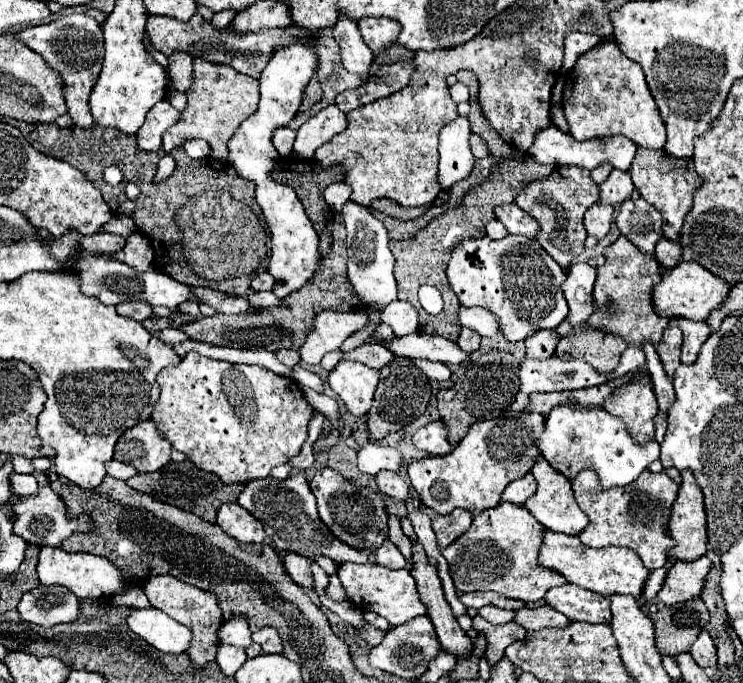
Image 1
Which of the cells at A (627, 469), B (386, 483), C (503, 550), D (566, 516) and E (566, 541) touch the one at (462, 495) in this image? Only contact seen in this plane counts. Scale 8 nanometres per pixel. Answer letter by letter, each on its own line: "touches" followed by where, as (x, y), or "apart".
A: touches (540, 436)
B: touches (407, 481)
C: touches (487, 508)
D: touches (533, 463)
E: apart

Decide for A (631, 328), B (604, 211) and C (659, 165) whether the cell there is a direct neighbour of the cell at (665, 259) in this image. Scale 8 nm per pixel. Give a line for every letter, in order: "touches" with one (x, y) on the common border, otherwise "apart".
A: touches (657, 261)
B: apart
C: touches (670, 238)

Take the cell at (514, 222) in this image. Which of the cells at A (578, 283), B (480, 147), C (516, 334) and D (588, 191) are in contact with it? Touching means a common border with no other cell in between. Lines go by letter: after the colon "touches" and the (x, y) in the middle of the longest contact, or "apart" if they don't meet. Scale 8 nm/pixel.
A: apart
B: apart
C: touches (521, 235)
D: touches (529, 216)

